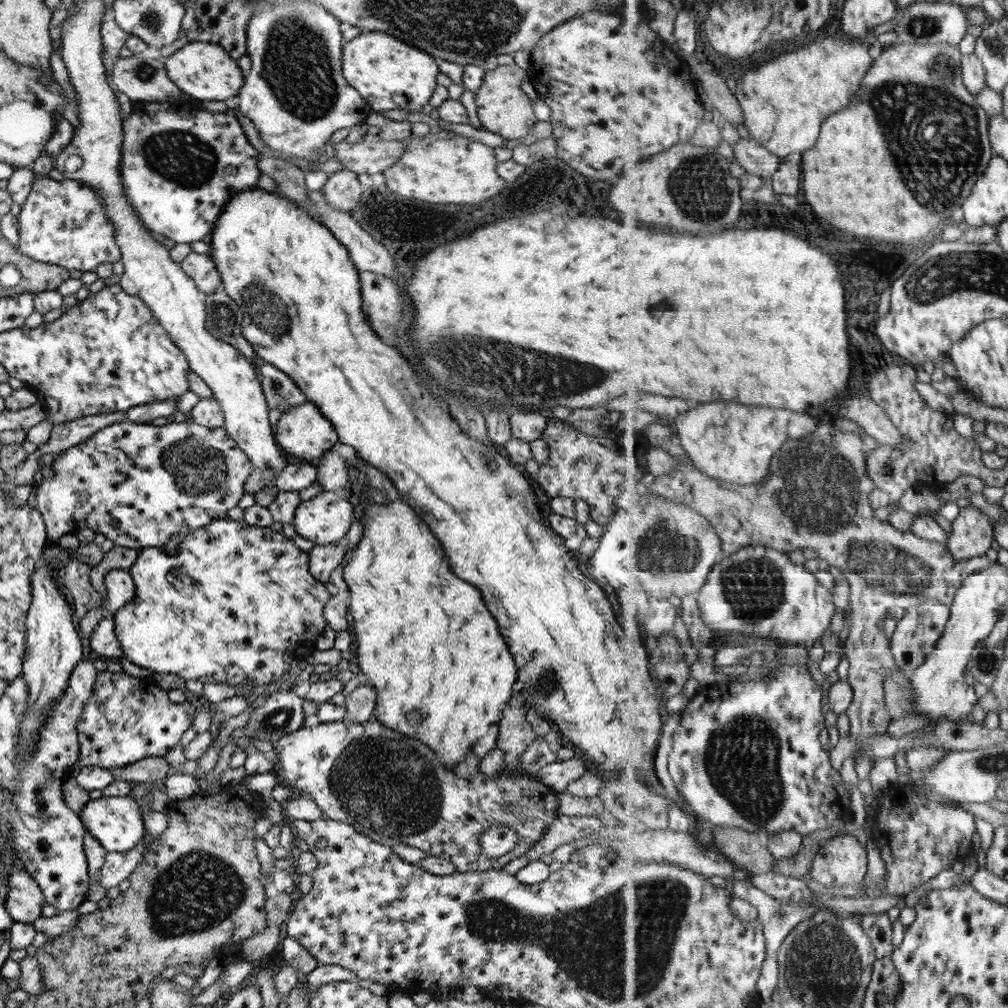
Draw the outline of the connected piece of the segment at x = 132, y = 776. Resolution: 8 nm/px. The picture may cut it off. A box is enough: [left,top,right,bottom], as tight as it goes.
[114,756,172,783]

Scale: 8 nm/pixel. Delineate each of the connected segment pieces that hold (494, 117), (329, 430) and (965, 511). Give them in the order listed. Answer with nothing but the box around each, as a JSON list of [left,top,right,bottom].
[[475,66,538,139],[274,403,338,462],[945,506,995,562]]

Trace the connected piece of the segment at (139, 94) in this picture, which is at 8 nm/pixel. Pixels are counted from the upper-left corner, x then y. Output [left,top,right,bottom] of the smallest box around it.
[111,54,181,105]

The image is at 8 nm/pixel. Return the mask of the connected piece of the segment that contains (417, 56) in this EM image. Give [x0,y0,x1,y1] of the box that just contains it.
[341,32,439,112]

